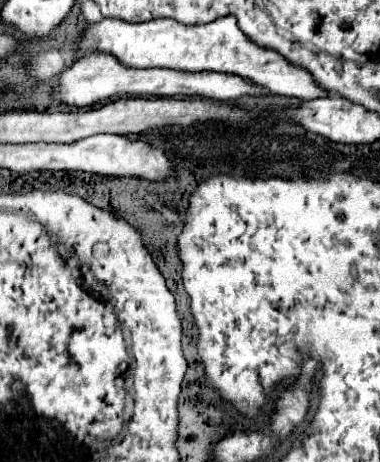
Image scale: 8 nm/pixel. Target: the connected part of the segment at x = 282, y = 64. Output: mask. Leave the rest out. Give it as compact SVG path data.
M221 17L213 23L201 27L185 27L173 19L153 19L145 23L127 23L121 19L101 19L97 23L89 23L81 29L79 39L73 43L59 43L59 45L43 45L23 67L31 79L31 83L39 85L49 81L51 77L63 73L71 67L77 59L87 53L109 53L125 67L133 69L149 69L149 67L165 67L177 71L217 71L217 73L231 73L239 75L259 87L275 95L297 97L301 101L327 97L313 79L311 73L295 67L285 57L281 57L273 49L263 49L255 45L249 37L245 37L235 17Z

